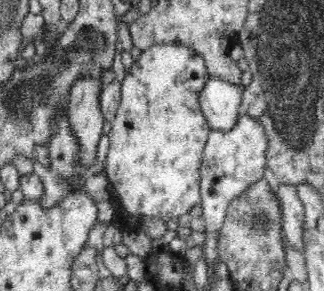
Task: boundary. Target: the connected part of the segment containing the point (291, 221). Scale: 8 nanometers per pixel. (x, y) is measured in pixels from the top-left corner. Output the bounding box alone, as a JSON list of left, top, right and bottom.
[274,185,304,253]

